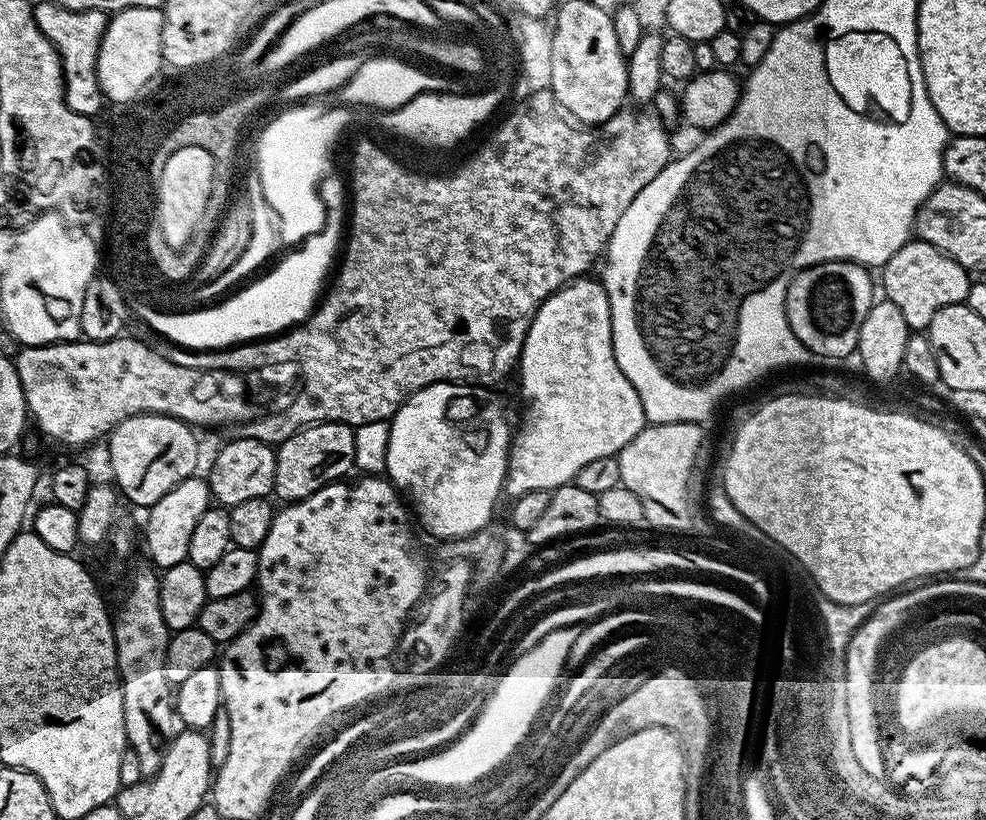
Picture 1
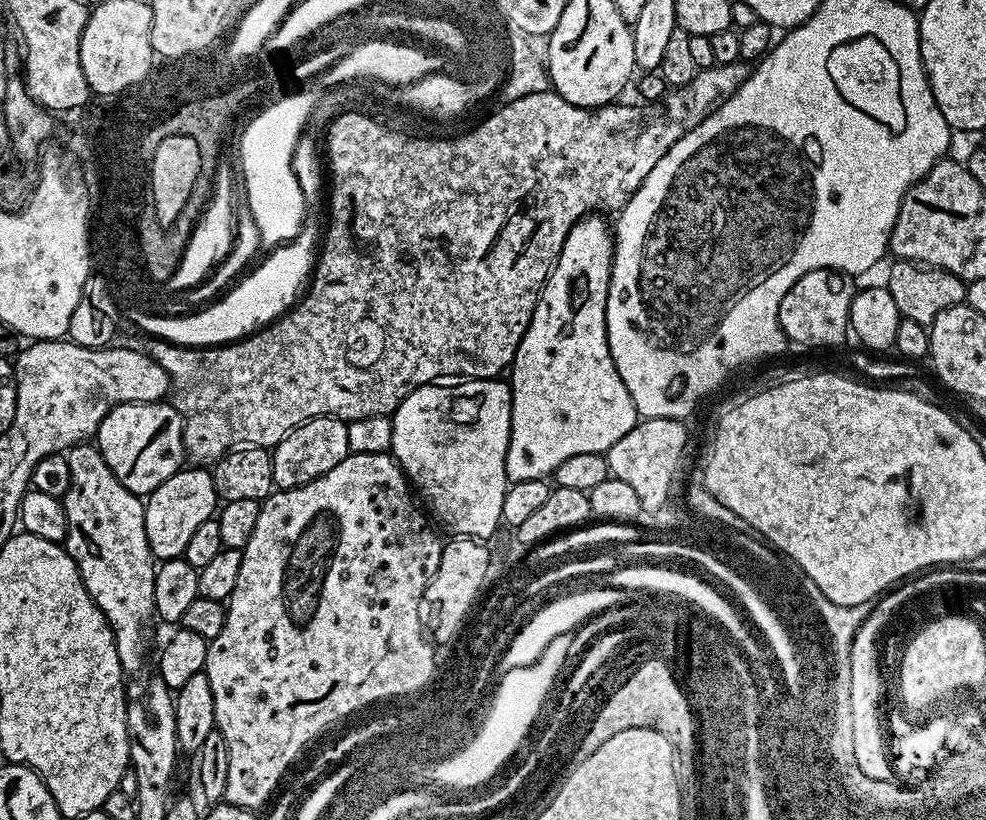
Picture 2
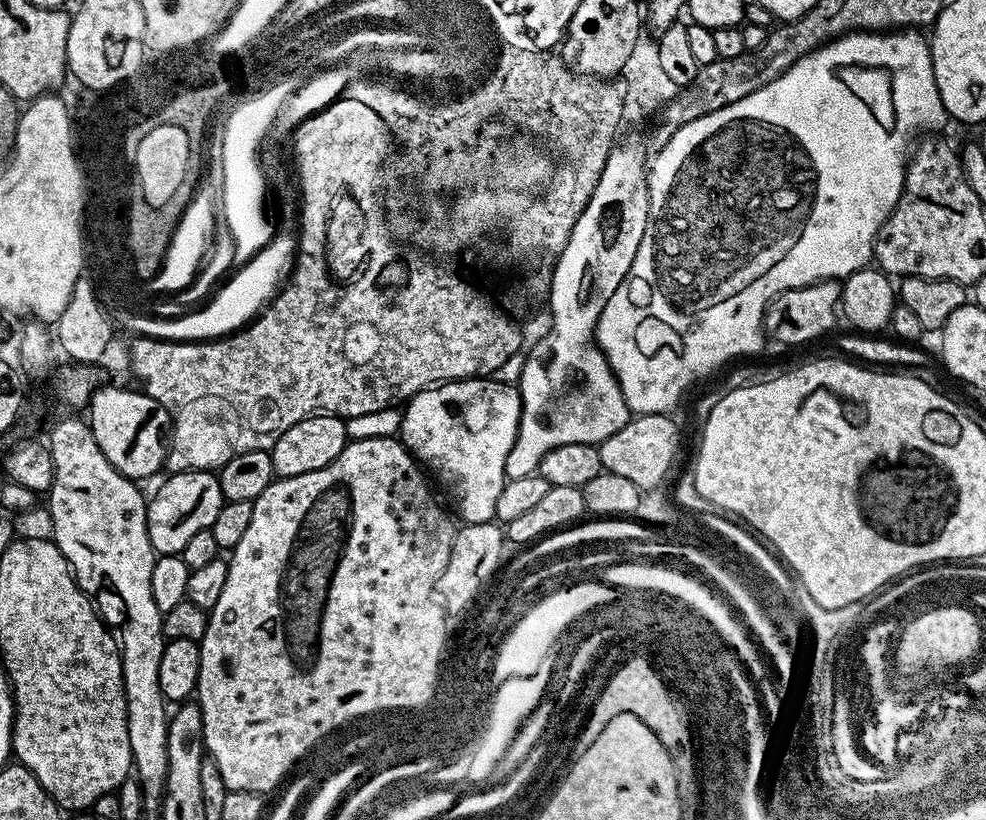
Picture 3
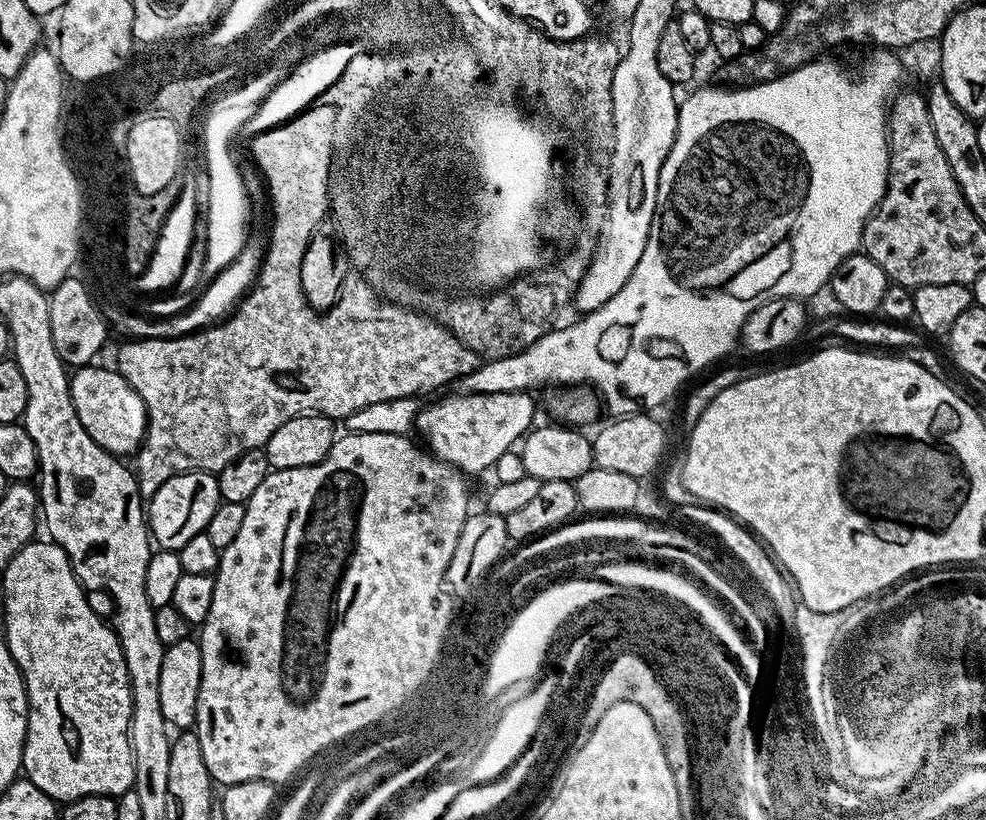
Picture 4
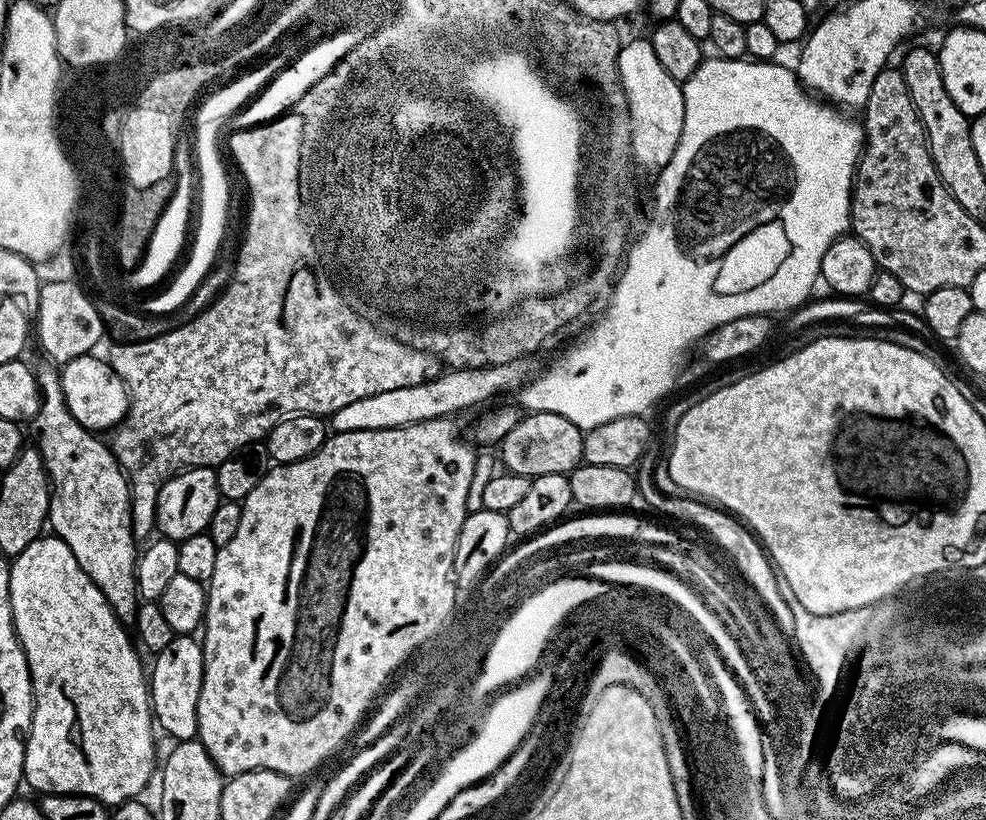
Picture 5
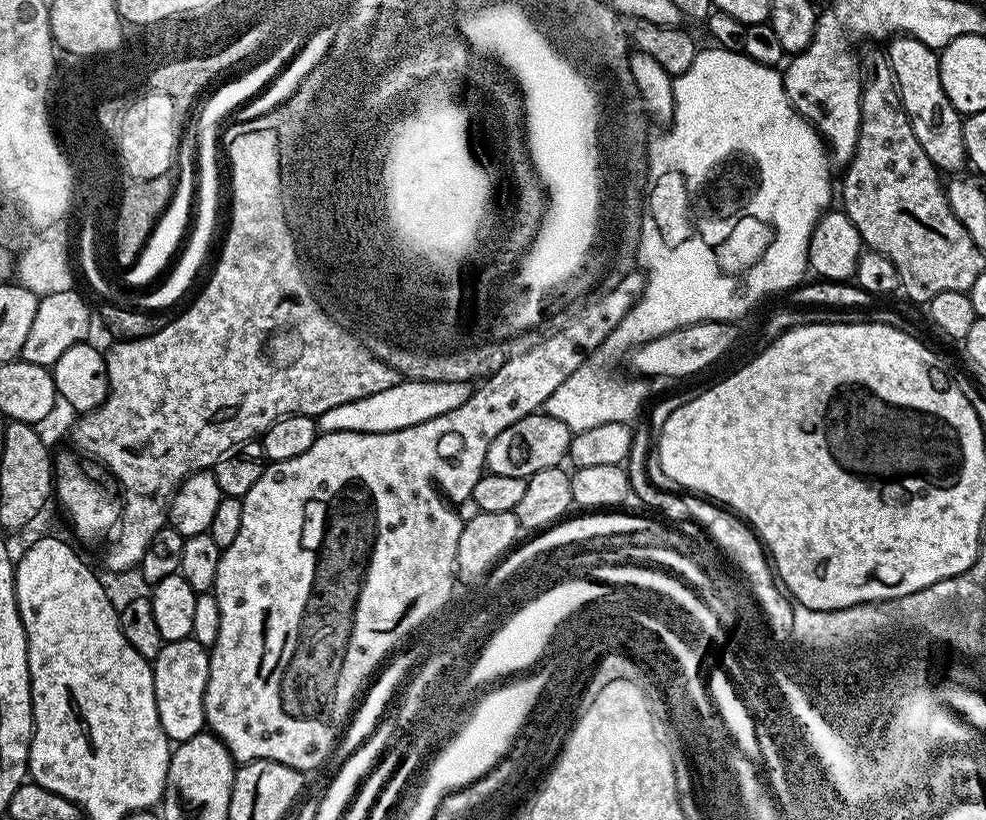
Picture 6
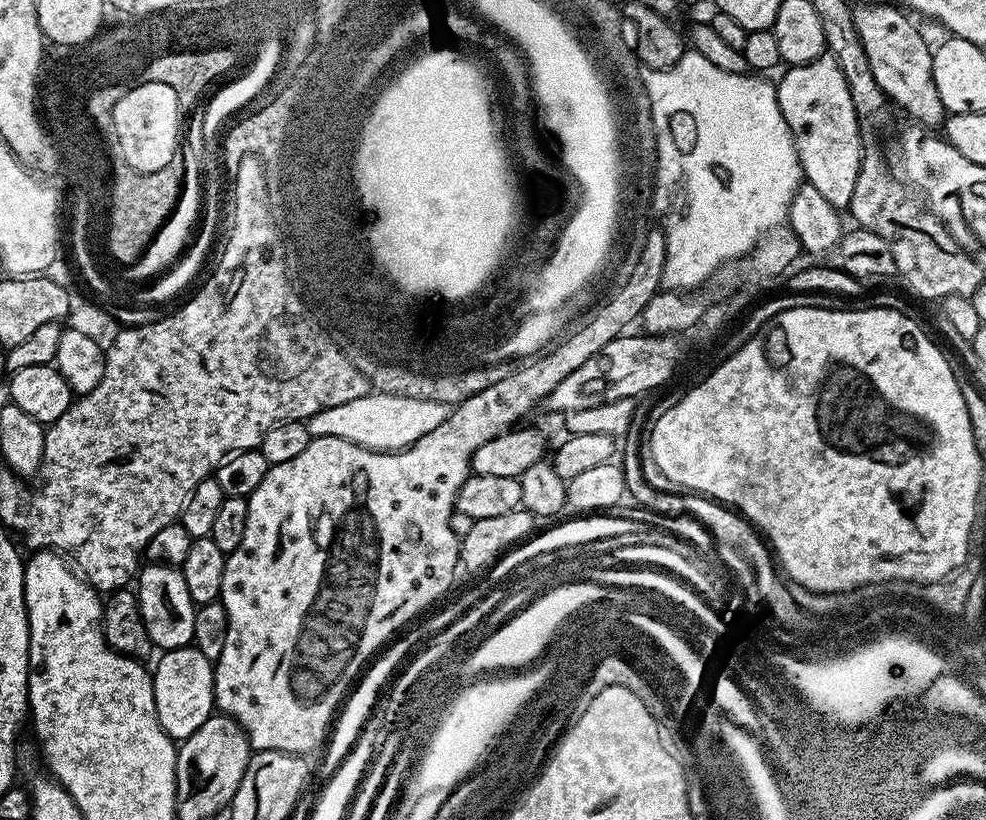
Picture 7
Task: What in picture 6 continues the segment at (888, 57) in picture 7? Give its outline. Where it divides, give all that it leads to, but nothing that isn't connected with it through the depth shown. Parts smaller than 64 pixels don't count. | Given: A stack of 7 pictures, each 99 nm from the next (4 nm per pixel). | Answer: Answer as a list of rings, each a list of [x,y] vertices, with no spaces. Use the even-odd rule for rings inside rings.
[[[897,36],[886,44],[888,65],[896,79],[896,89],[904,112],[912,119],[914,135],[922,150],[926,150],[926,158],[941,173],[956,174],[960,167],[968,164],[968,151],[964,141],[965,117],[946,98],[946,90],[942,90],[940,77],[940,57],[937,49],[918,42],[913,36]]]

